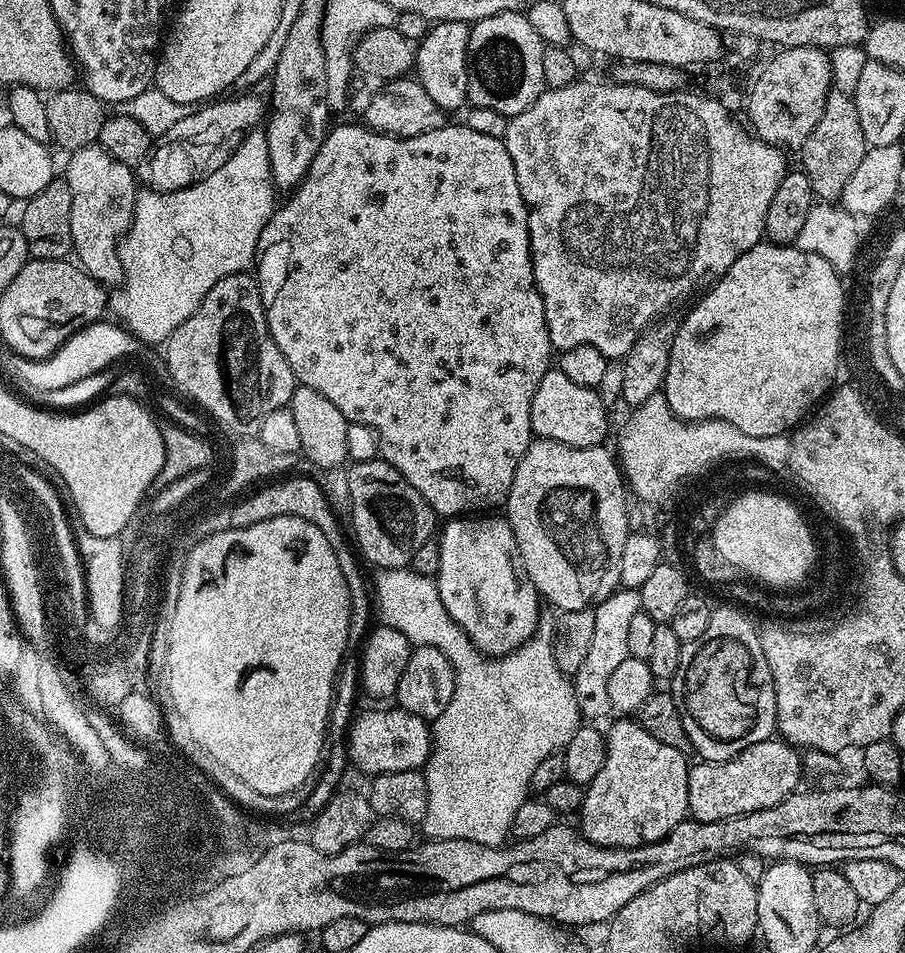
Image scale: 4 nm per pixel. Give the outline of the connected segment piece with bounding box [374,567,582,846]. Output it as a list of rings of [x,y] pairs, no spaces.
[[[411,567],[382,568],[375,574],[377,576],[376,588],[374,584],[374,608],[375,611],[376,608],[380,611],[381,617],[379,619],[383,623],[389,624],[394,630],[406,634],[408,641],[415,647],[434,646],[438,650],[442,650],[442,654],[446,654],[446,658],[454,670],[454,694],[450,694],[450,702],[446,702],[446,710],[442,710],[442,714],[438,714],[438,718],[431,721],[430,724],[432,753],[428,756],[428,763],[422,769],[426,778],[426,790],[428,791],[426,814],[422,821],[422,832],[424,828],[425,837],[428,840],[469,840],[479,844],[503,845],[507,841],[504,839],[509,839],[512,823],[514,822],[514,814],[518,814],[518,806],[522,806],[525,800],[529,799],[530,785],[538,762],[546,762],[546,758],[557,755],[567,746],[570,738],[582,724],[578,702],[575,701],[573,681],[565,673],[560,672],[558,670],[558,662],[554,662],[554,650],[552,649],[553,633],[551,631],[538,630],[521,648],[516,648],[505,656],[497,656],[495,658],[485,656],[483,652],[480,652],[474,646],[474,642],[470,642],[470,638],[464,633],[462,626],[458,626],[454,622],[454,618],[450,618],[446,606],[442,606],[442,598],[438,594],[438,586],[433,577],[418,574],[412,571]]]

